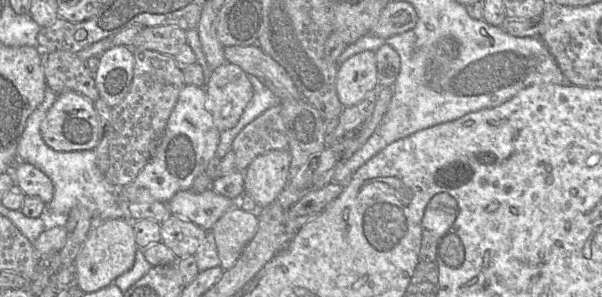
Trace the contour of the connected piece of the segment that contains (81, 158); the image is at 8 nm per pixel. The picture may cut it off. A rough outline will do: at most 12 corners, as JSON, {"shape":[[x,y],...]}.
{"shape":[[46,88],[17,159],[54,185],[50,225],[77,205],[95,219],[126,218],[94,150],[55,151],[40,125],[57,99]]}

